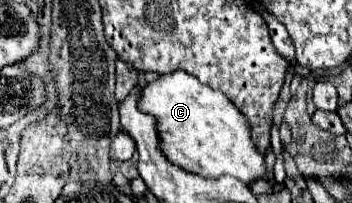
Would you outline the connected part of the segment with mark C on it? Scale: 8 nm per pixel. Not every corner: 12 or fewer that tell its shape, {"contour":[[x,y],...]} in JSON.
{"contour":[[183,70],[141,90],[159,150],[205,178],[267,176],[245,116]]}

